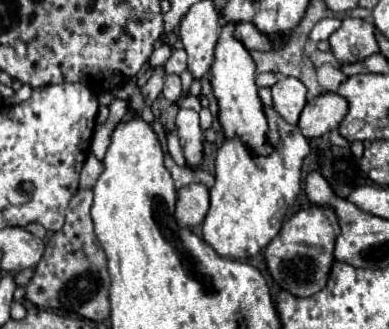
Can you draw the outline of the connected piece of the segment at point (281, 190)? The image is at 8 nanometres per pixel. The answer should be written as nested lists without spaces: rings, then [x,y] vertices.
[[[260,88],[264,112],[268,118],[268,140],[274,152],[266,158],[252,156],[240,140],[226,140],[216,156],[216,184],[210,188],[210,210],[202,222],[202,240],[222,258],[256,256],[278,234],[288,208],[300,192],[302,160],[310,152],[308,140],[300,130],[284,122],[270,106],[270,90]]]

